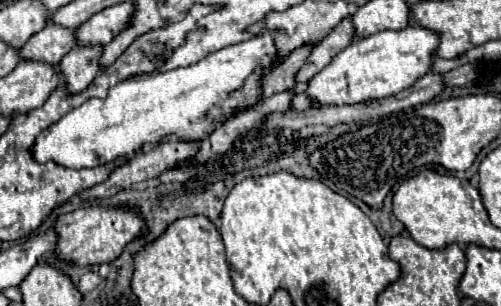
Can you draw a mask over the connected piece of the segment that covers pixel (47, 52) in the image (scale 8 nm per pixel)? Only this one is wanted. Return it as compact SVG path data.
M46 24L40 32L32 34L28 42L18 50L22 60L58 64L64 54L76 46L74 30L56 28L56 24Z

